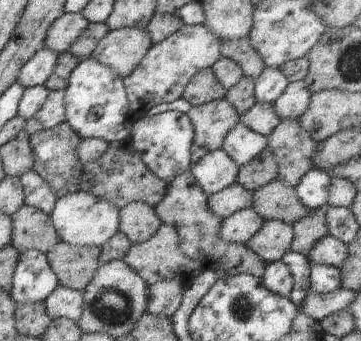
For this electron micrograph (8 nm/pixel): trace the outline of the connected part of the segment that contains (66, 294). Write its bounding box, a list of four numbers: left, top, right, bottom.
[44,285,83,322]

